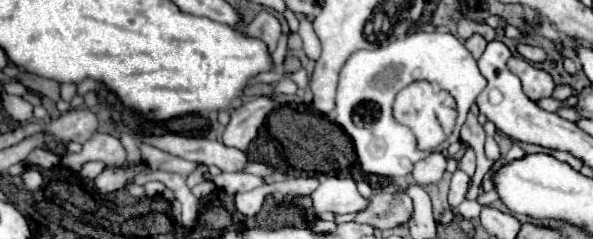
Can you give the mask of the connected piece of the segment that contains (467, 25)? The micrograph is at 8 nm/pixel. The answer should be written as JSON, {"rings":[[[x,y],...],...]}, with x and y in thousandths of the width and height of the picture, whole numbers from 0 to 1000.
{"rings":[[[777,84],[771,100],[771,142],[777,167],[794,159],[798,142],[811,142],[818,167],[828,167],[828,109],[821,100],[801,100],[798,84]]]}

